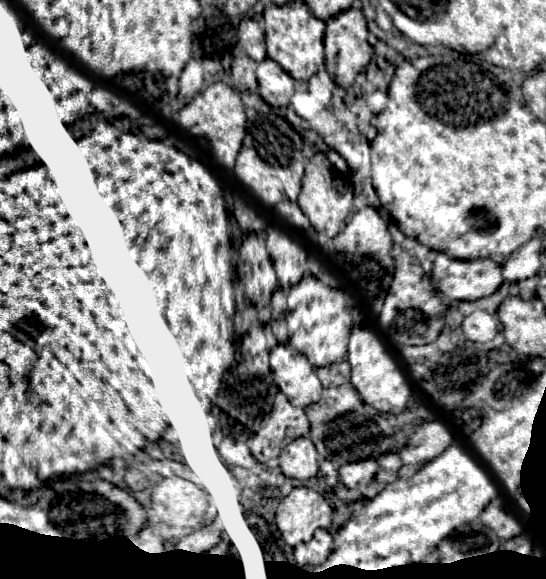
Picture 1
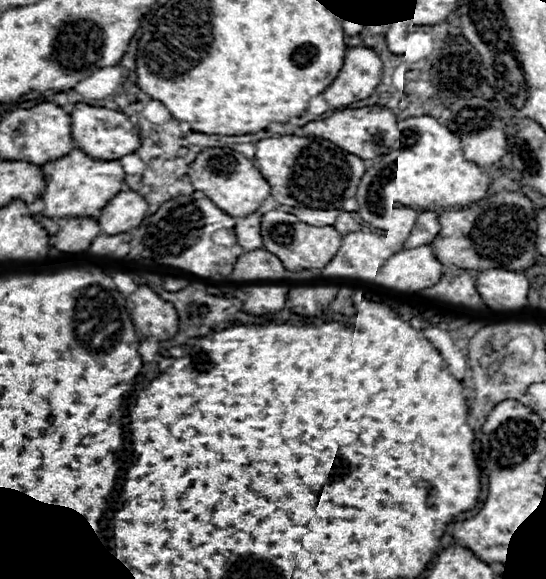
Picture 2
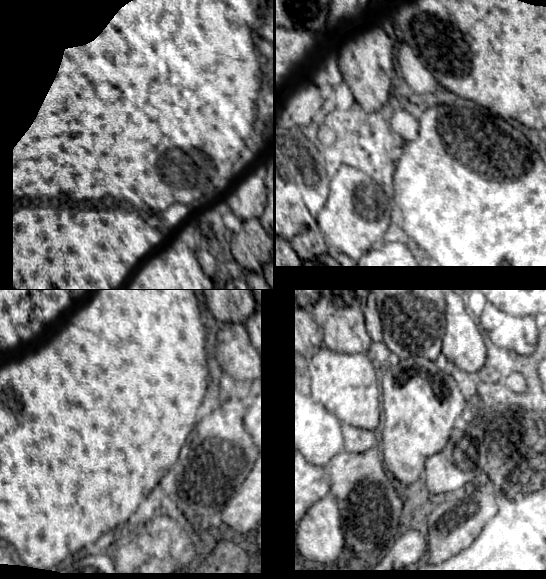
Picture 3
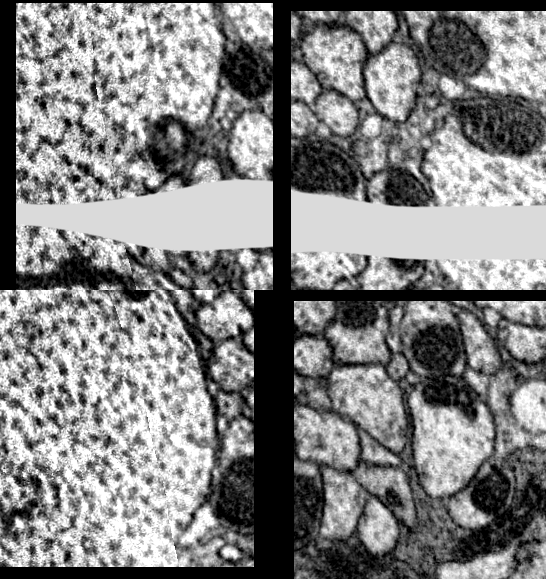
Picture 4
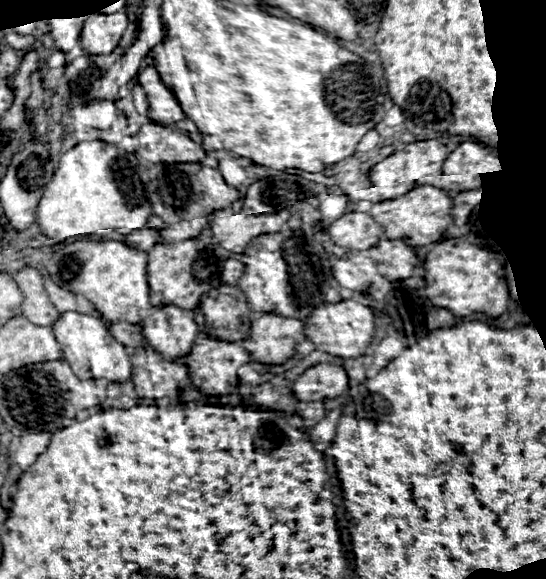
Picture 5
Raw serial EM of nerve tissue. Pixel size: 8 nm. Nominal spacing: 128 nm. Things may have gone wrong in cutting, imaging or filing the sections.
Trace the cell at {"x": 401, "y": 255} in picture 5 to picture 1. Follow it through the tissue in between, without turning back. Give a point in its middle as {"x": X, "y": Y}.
{"x": 252, "y": 39}

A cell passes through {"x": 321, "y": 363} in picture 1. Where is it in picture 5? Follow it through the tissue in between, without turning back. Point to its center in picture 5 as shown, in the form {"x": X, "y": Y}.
{"x": 113, "y": 276}

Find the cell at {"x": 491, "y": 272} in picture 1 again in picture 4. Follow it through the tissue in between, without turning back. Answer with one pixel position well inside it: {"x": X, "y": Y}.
{"x": 527, "y": 344}

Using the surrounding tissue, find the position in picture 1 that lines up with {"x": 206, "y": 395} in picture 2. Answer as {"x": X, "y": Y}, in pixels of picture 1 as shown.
{"x": 133, "y": 182}

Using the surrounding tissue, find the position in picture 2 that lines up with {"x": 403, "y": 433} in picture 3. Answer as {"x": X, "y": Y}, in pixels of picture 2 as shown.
{"x": 429, "y": 184}

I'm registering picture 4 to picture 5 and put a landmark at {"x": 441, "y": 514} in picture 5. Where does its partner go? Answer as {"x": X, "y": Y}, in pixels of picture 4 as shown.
{"x": 61, "y": 146}

